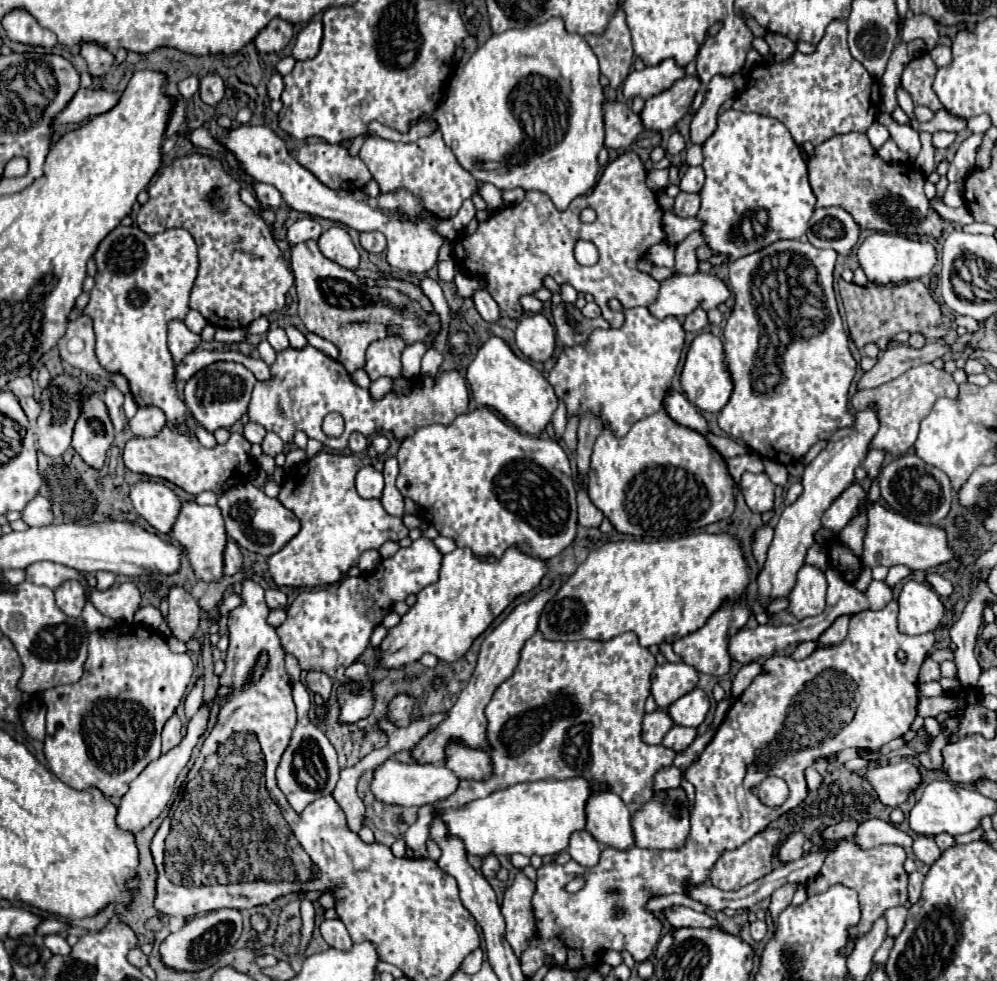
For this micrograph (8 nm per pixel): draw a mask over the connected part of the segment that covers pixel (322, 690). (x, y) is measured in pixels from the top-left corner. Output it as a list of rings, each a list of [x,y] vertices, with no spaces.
[[[308,672],[306,686],[310,692],[320,694],[324,698],[324,702],[328,702],[332,696],[332,680],[324,672]]]

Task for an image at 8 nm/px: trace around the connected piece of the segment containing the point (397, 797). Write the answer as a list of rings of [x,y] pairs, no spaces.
[[[388,758],[378,768],[374,768],[370,790],[376,800],[384,804],[396,806],[422,806],[434,804],[438,800],[448,798],[458,788],[458,776],[454,776],[444,764],[402,764],[398,760]]]

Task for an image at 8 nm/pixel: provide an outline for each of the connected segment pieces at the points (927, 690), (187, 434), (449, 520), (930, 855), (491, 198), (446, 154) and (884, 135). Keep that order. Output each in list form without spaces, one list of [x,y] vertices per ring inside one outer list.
[[[932,681],[930,683],[919,683],[918,691],[920,697],[936,697],[944,693],[940,683],[938,681]]]
[[[186,412],[184,424],[184,432],[178,432],[170,424],[164,424],[164,428],[156,436],[128,440],[124,446],[124,466],[132,472],[146,474],[150,478],[164,478],[194,496],[206,490],[220,496],[228,488],[246,484],[250,480],[250,474],[256,470],[256,462],[250,458],[252,444],[248,444],[242,434],[230,432],[228,442],[224,442],[222,446],[204,448],[194,436],[194,420],[190,412]]]
[[[488,408],[468,410],[450,424],[430,424],[404,438],[396,460],[400,474],[398,490],[412,498],[422,518],[442,536],[452,538],[458,546],[468,546],[476,556],[500,558],[506,548],[520,546],[526,554],[550,560],[558,556],[576,538],[576,496],[574,480],[566,452],[552,438],[522,434],[512,424],[500,420]]]
[[[918,836],[914,840],[912,848],[914,848],[916,858],[922,860],[922,862],[926,862],[928,866],[932,866],[940,858],[940,854],[942,854],[942,850],[936,846],[934,838],[930,838],[930,836]]]
[[[482,184],[480,188],[478,188],[478,194],[486,200],[486,204],[488,204],[488,212],[492,214],[492,212],[496,212],[496,210],[500,210],[502,206],[504,206],[504,200],[502,200],[502,190],[500,188],[496,188],[494,184]]]
[[[434,132],[432,136],[420,138],[412,144],[384,140],[380,136],[368,136],[358,156],[364,160],[374,180],[380,184],[380,192],[392,192],[402,186],[412,194],[420,196],[424,200],[424,206],[436,218],[452,218],[462,202],[470,198],[478,188],[476,178],[468,170],[460,168],[456,156],[444,144],[440,132]]]
[[[874,122],[870,128],[868,128],[868,132],[866,132],[866,136],[868,136],[868,140],[870,140],[870,144],[874,146],[874,148],[880,148],[886,140],[888,140],[888,130],[882,126],[882,124],[878,124],[878,122]]]

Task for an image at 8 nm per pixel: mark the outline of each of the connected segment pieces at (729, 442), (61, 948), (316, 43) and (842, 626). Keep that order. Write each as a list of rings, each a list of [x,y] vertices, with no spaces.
[[[712,432],[704,434],[708,444],[712,444],[712,448],[716,448],[720,452],[722,458],[732,458],[732,456],[738,456],[738,454],[746,454],[746,446],[740,446],[738,442],[734,442],[732,438],[726,438],[726,436],[716,436]]]
[[[52,934],[52,936],[46,936],[44,938],[44,944],[52,950],[52,954],[60,954],[60,956],[66,956],[72,948],[70,944],[66,942],[66,938],[62,934]]]
[[[312,20],[304,26],[304,30],[298,34],[292,56],[296,60],[308,60],[314,58],[320,50],[322,44],[322,22],[320,20]]]
[[[840,616],[840,618],[836,618],[834,624],[832,624],[828,630],[824,630],[824,632],[820,634],[820,642],[818,642],[818,646],[832,646],[832,644],[842,642],[844,636],[846,636],[846,630],[848,630],[848,620],[850,620],[848,616]]]

